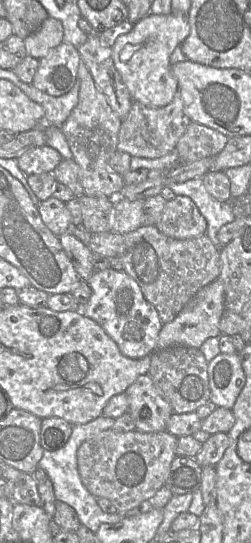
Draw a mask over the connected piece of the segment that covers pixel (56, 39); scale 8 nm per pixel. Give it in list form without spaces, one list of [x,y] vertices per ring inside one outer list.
[[[48,17],[35,32],[24,39],[27,55],[40,60],[63,42],[63,35],[61,21]]]

